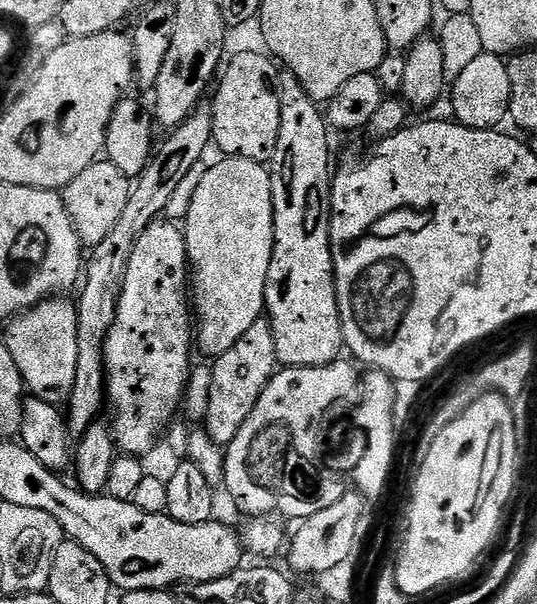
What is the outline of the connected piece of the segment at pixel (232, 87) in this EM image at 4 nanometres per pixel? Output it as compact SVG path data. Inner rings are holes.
M266 54L230 56L216 82L212 97L212 144L216 148L221 148L225 157L242 157L262 163L268 162L275 151L275 143L279 143L281 126L279 69L274 58Z

